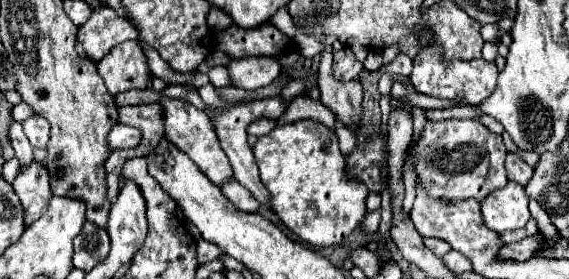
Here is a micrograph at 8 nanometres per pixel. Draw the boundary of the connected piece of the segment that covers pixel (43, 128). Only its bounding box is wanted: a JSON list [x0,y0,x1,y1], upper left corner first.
[22,115,50,149]

